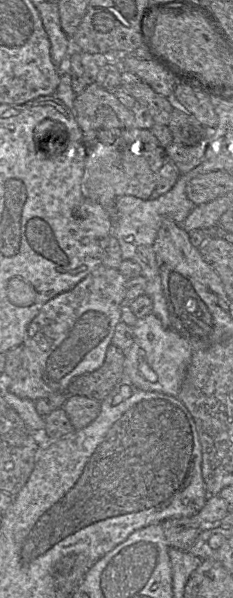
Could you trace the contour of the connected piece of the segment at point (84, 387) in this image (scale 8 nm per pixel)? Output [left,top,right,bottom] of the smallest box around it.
[67,344,124,402]

